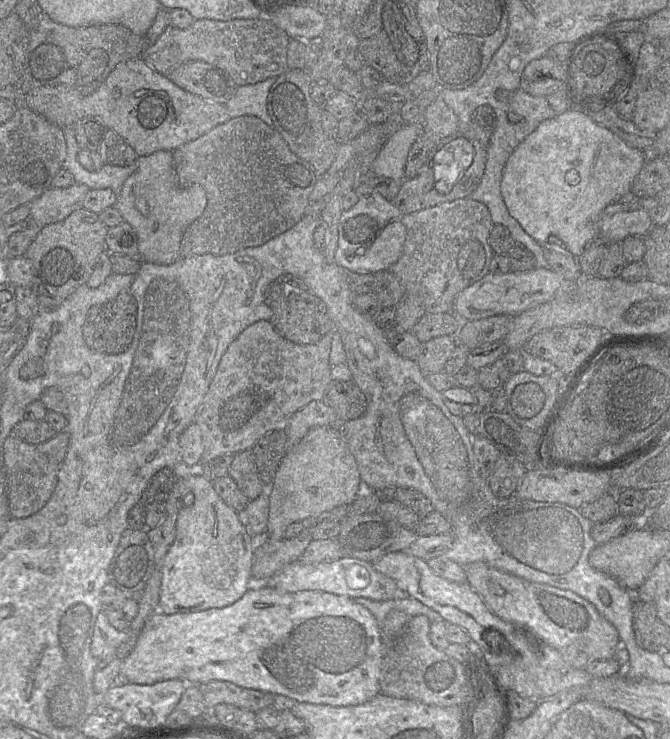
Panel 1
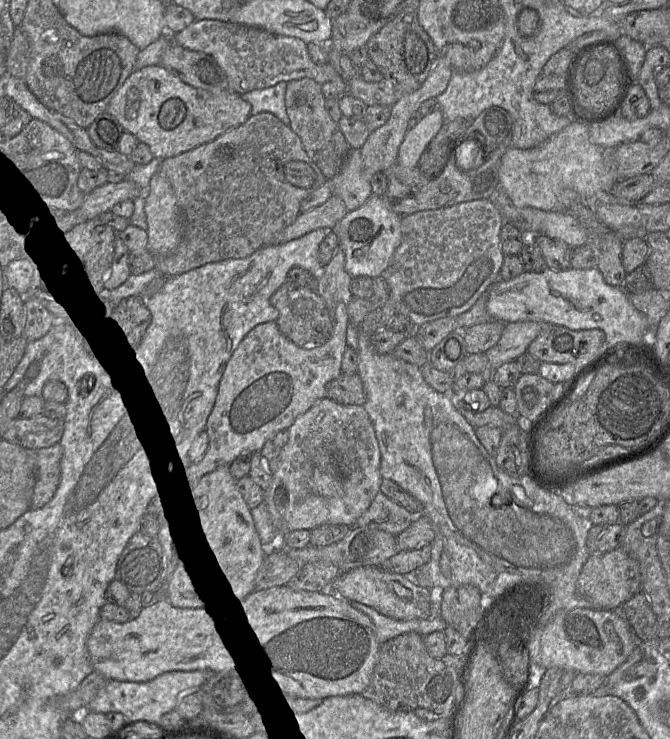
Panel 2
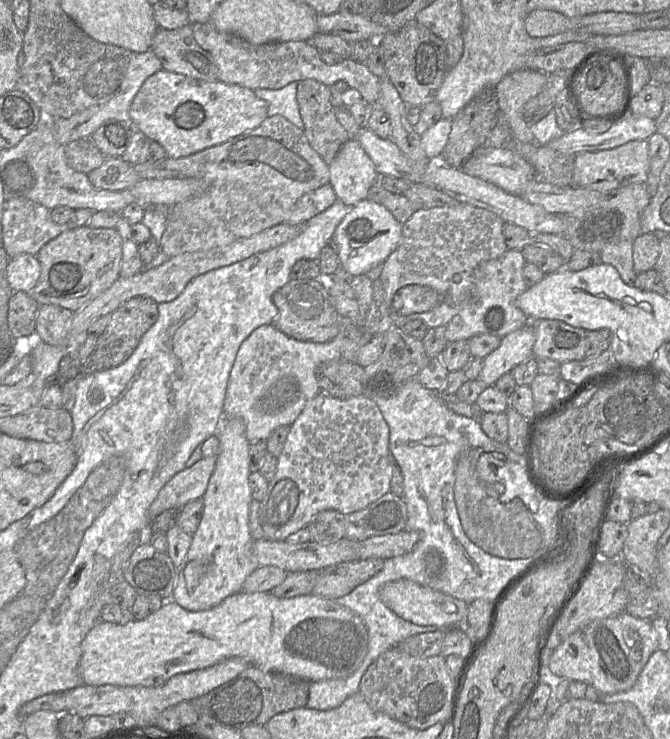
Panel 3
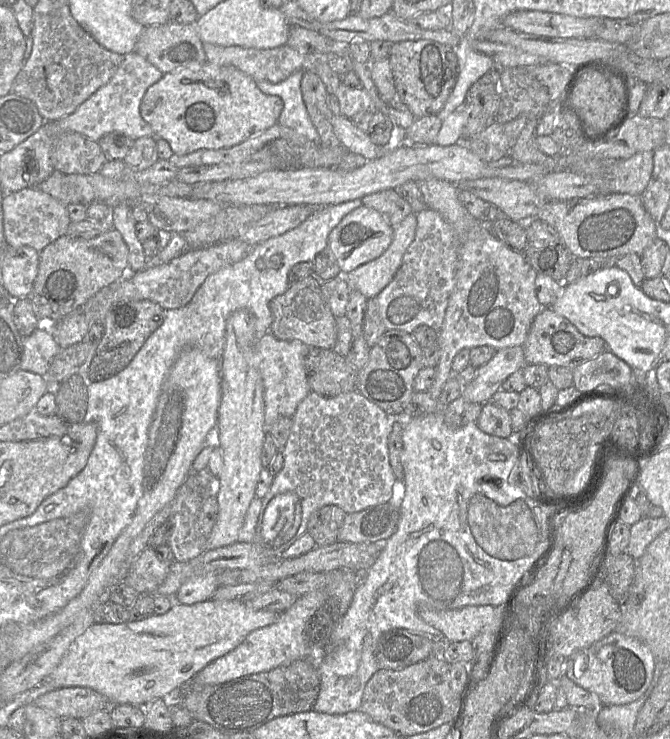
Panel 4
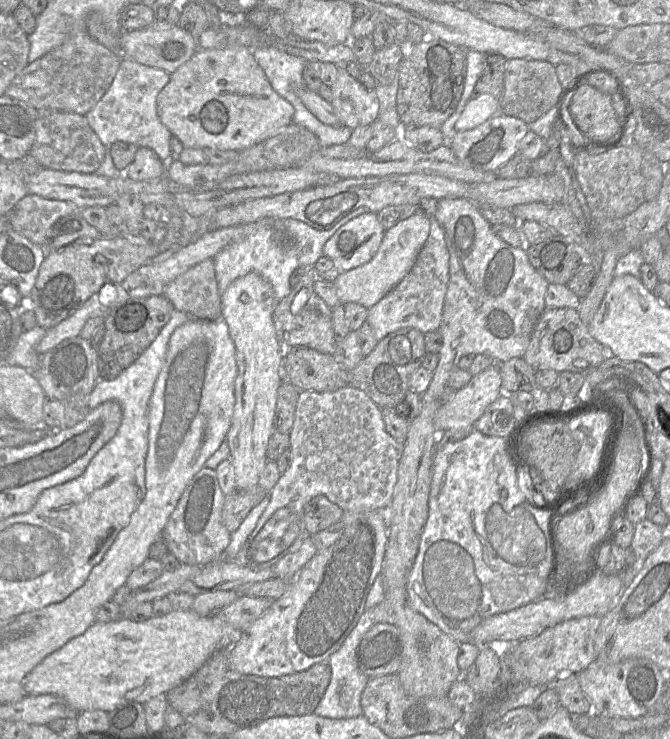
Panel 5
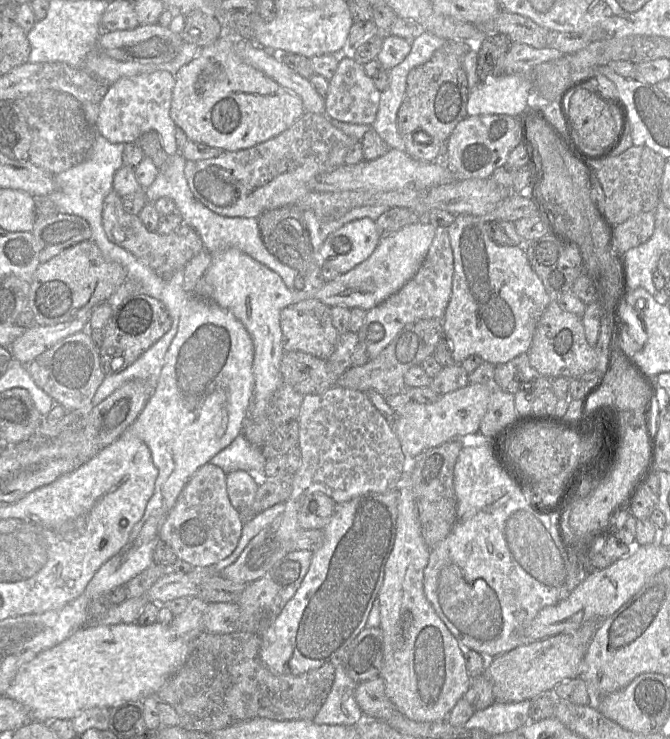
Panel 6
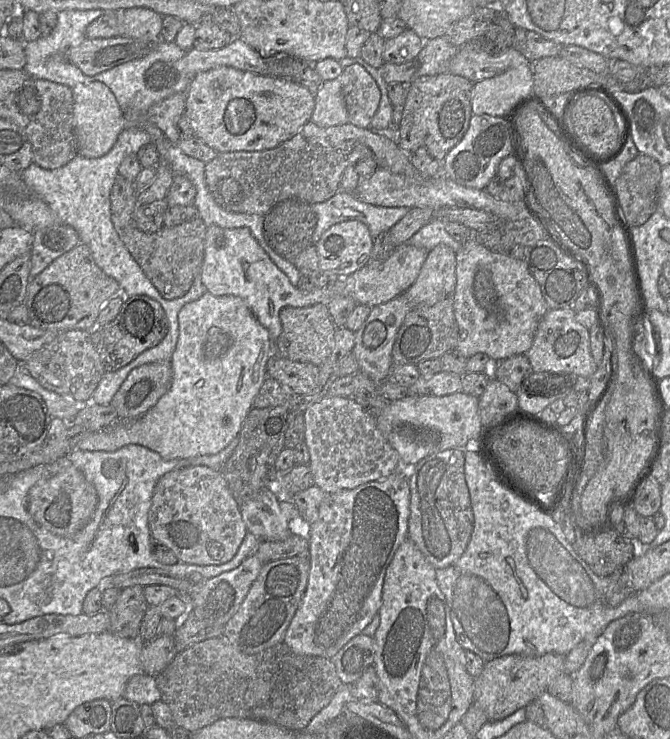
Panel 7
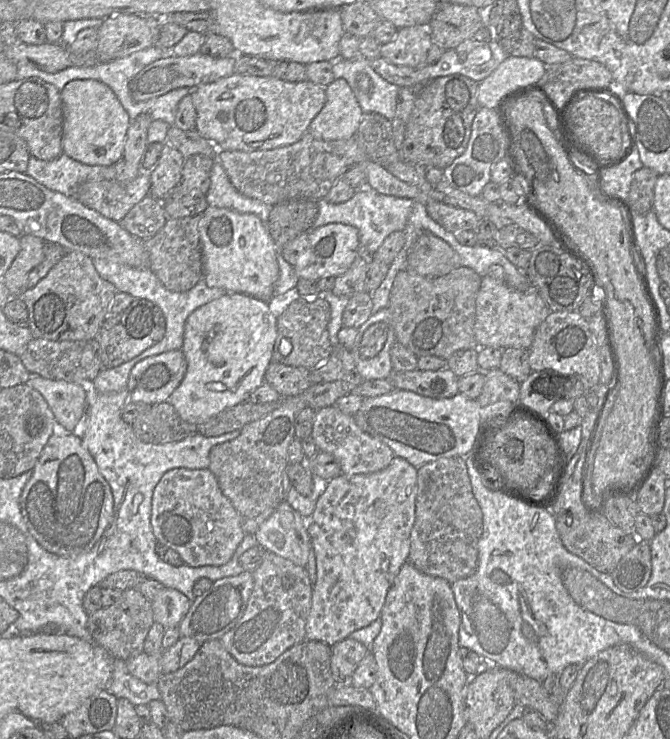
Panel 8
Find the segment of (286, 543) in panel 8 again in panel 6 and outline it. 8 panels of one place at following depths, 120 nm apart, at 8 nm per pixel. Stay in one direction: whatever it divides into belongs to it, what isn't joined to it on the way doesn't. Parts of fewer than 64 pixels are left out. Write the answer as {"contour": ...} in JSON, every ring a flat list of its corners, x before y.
{"contour":[[243,470,233,471,227,474,227,493,233,507,244,520,250,520,255,515,252,505,259,488,257,482,249,473]]}

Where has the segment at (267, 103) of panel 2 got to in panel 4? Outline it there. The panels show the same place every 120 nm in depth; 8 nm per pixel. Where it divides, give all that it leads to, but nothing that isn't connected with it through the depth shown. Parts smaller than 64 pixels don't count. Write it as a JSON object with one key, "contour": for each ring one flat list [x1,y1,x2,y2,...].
{"contour":[[298,70,279,83,265,80,256,83,264,94,275,95,282,99,283,109,278,118,280,125,295,130,312,142,319,143,319,134,309,117,302,97,301,80,304,72]]}

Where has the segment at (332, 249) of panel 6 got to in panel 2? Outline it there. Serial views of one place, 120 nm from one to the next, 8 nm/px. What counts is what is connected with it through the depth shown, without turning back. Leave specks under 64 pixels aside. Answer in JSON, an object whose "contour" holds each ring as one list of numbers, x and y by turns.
{"contour":[[372,194,360,207,348,211,336,225,339,247,344,251,345,269,354,278,381,276,401,243,402,217,391,210,383,196]]}

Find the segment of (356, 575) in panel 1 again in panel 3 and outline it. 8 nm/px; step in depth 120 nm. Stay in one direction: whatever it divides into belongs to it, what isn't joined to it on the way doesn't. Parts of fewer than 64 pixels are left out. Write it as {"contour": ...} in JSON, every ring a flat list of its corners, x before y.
{"contour":[[407,579,386,583,379,596,395,614,418,626,436,626,438,629,456,627,468,610,467,602]]}

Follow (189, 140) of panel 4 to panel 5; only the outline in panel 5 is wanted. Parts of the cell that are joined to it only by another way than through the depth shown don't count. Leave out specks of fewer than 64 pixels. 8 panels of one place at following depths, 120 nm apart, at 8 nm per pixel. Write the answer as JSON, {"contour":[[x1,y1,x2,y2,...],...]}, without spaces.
{"contour":[[225,46,216,49,197,49,188,61,170,74,168,83,157,96,156,105,160,121,167,127,172,136,181,141,184,148,212,148,218,150,236,150,238,152,258,144,285,128,292,122,294,115,294,107,272,88,263,69,255,60,252,50,245,46]]}

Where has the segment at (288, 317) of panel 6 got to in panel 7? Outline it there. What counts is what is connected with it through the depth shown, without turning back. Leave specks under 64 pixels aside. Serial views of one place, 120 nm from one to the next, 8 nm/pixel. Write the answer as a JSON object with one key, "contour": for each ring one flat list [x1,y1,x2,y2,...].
{"contour":[[315,304,308,307,284,307,281,309,282,332,273,343,273,355,291,361,311,363,320,367,332,353,336,326,327,305]]}

